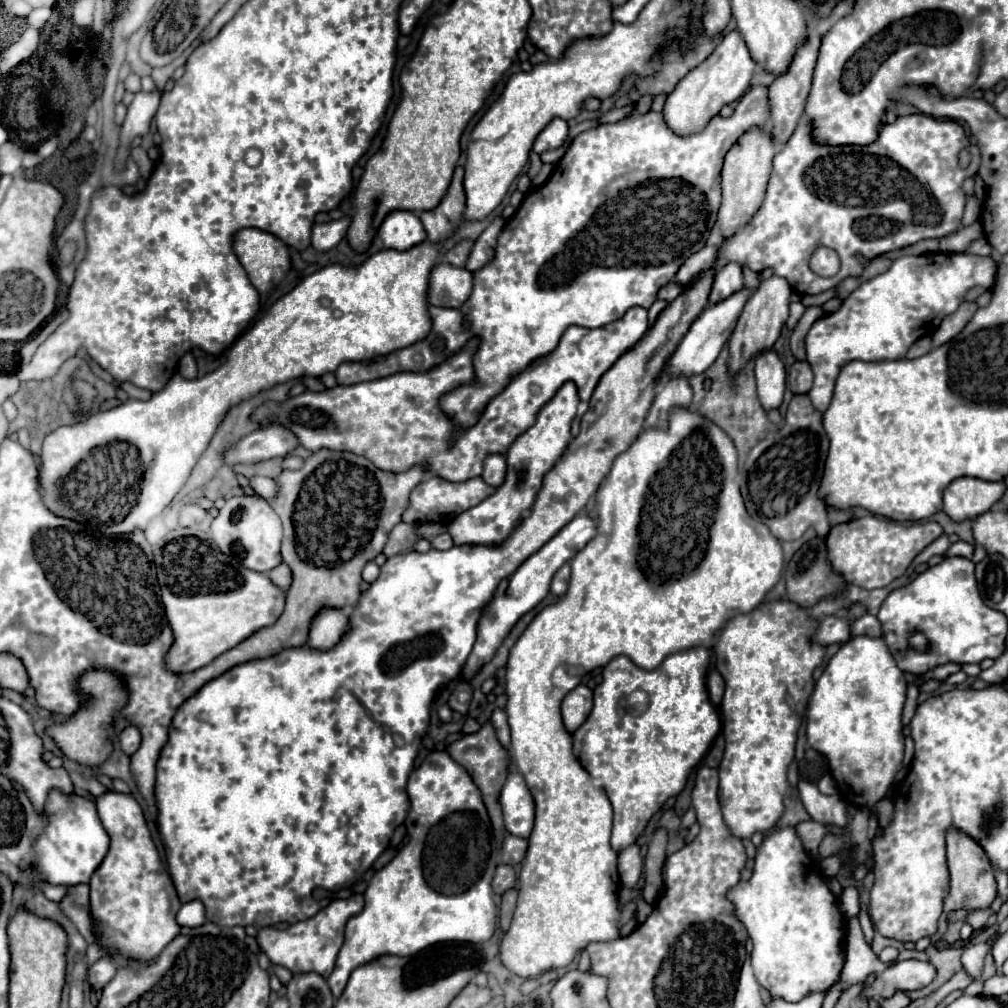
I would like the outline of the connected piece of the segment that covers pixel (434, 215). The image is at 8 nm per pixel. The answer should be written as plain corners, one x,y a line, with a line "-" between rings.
457,167
451,179
451,185
443,197
443,201
431,209
423,211
419,217
427,231
429,241
447,239
453,229
461,223
465,209
465,193
463,193
463,167

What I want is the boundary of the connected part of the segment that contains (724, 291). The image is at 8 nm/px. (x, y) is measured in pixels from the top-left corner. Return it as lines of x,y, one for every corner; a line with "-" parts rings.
727,263
725,267
721,267
715,273
715,281
713,281
713,289
709,295
711,303
719,303
723,299
727,299
731,293
739,291
743,287
743,273
741,273
741,265
739,263

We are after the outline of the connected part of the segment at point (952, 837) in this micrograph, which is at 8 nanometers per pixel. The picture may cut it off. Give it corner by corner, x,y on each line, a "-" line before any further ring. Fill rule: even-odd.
951,827
947,831
947,865
949,865
949,885
947,885
947,897
945,897
945,913
957,909
957,907
971,907
971,909
983,909
989,907
997,895
997,883
993,877
993,865
983,851
983,847
971,839
967,833

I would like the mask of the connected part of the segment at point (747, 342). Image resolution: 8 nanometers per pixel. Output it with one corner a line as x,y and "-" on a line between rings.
771,275
769,279
763,279
759,283
759,289
751,295
751,299
747,301
737,327
729,339
729,369
731,371
739,371
749,359
753,359
757,353
761,353
763,349
771,349
773,343
777,341
783,323
789,317
789,303
791,303
791,285
785,277
779,275

